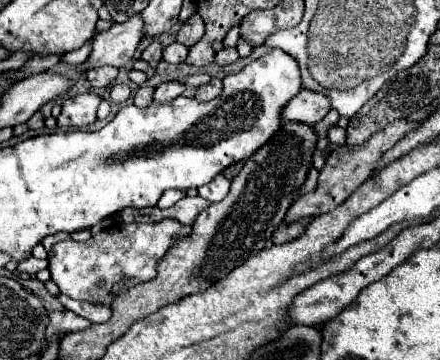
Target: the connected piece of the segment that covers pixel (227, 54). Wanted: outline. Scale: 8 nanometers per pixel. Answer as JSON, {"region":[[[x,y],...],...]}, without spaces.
{"region":[[[235,47],[221,49],[221,51],[217,51],[217,55],[215,55],[215,63],[217,63],[217,65],[227,65],[227,63],[233,63],[233,61],[237,61],[237,59],[239,59],[239,53],[237,53]]]}

